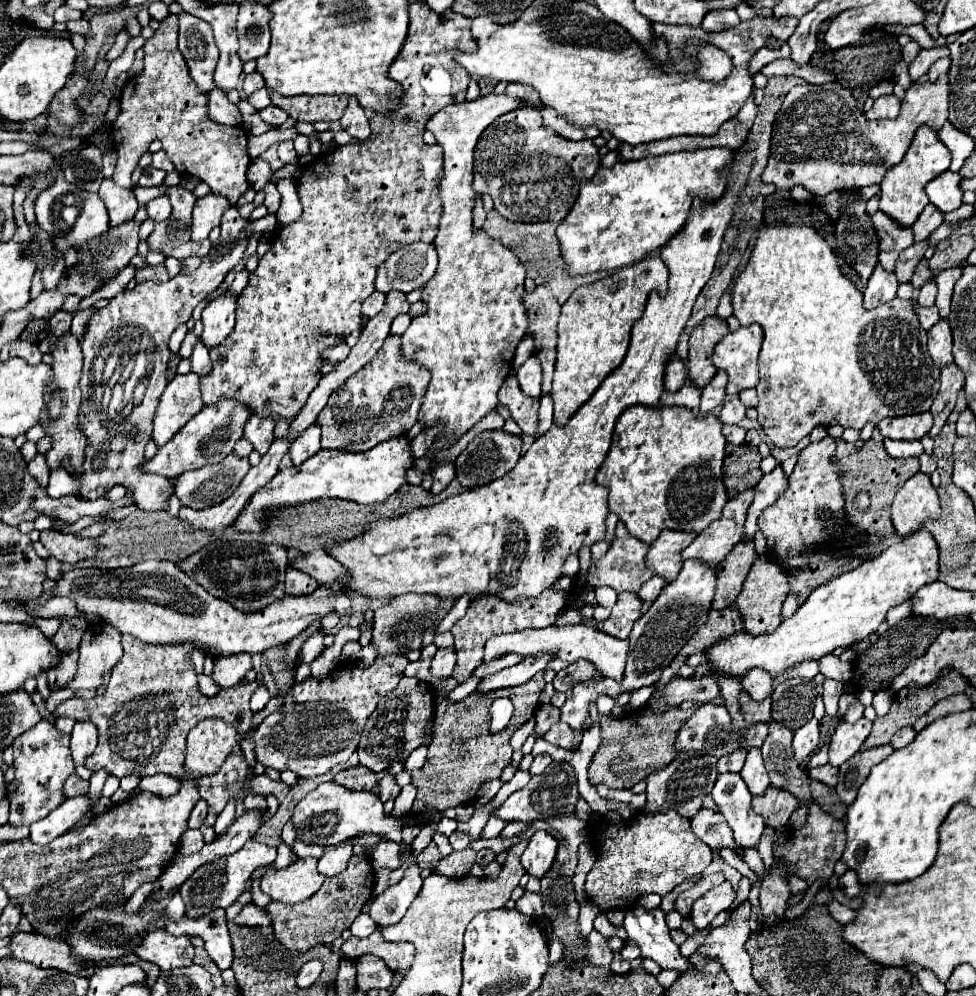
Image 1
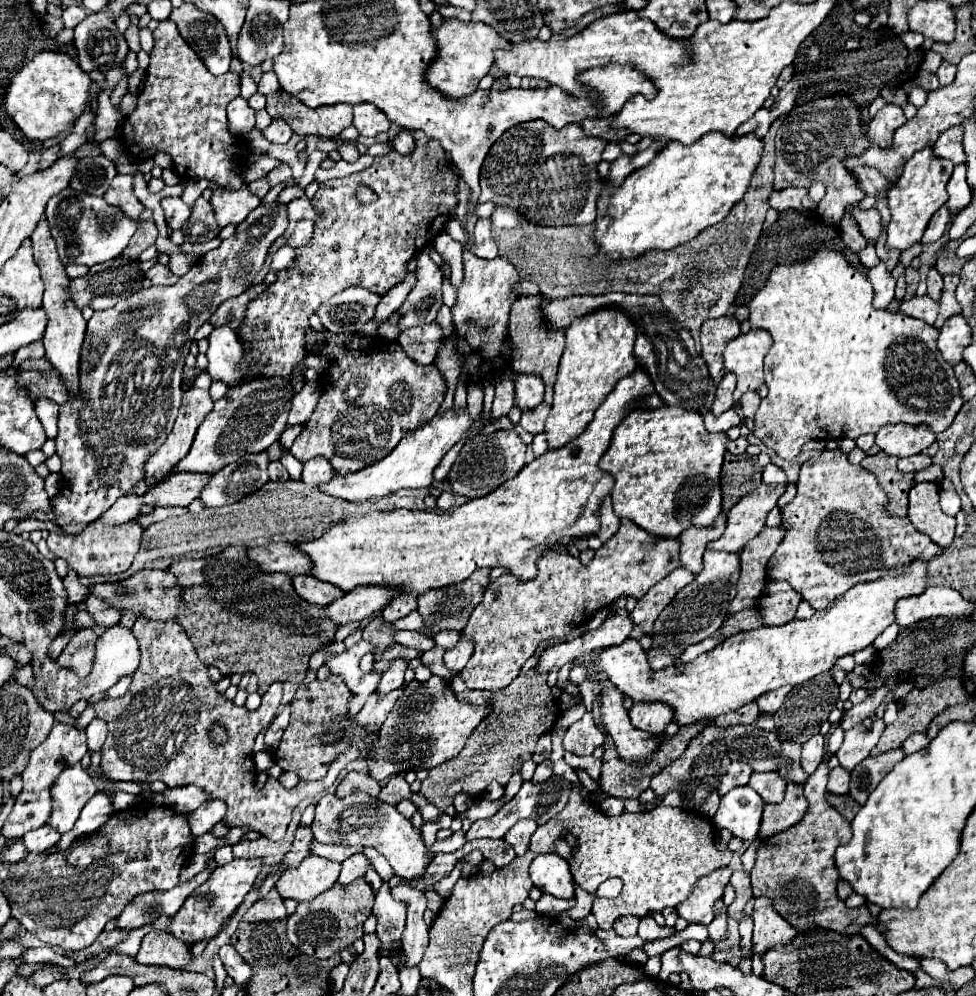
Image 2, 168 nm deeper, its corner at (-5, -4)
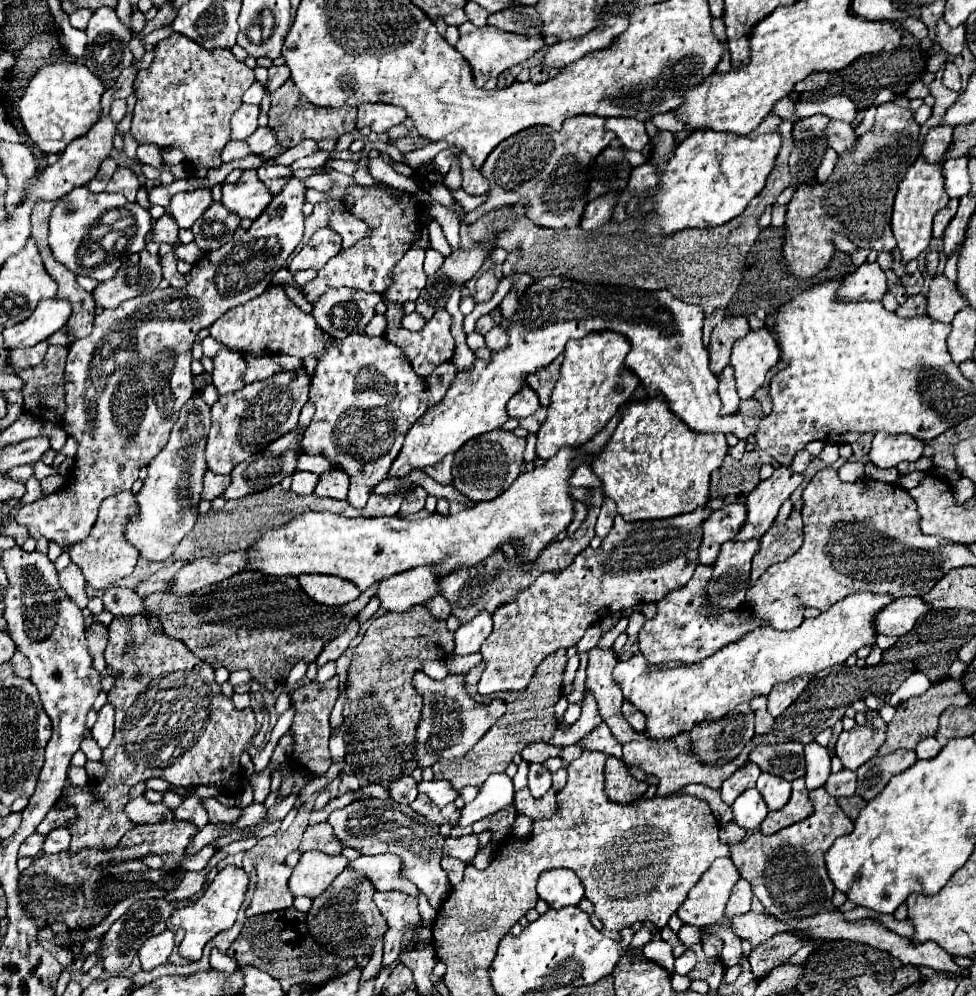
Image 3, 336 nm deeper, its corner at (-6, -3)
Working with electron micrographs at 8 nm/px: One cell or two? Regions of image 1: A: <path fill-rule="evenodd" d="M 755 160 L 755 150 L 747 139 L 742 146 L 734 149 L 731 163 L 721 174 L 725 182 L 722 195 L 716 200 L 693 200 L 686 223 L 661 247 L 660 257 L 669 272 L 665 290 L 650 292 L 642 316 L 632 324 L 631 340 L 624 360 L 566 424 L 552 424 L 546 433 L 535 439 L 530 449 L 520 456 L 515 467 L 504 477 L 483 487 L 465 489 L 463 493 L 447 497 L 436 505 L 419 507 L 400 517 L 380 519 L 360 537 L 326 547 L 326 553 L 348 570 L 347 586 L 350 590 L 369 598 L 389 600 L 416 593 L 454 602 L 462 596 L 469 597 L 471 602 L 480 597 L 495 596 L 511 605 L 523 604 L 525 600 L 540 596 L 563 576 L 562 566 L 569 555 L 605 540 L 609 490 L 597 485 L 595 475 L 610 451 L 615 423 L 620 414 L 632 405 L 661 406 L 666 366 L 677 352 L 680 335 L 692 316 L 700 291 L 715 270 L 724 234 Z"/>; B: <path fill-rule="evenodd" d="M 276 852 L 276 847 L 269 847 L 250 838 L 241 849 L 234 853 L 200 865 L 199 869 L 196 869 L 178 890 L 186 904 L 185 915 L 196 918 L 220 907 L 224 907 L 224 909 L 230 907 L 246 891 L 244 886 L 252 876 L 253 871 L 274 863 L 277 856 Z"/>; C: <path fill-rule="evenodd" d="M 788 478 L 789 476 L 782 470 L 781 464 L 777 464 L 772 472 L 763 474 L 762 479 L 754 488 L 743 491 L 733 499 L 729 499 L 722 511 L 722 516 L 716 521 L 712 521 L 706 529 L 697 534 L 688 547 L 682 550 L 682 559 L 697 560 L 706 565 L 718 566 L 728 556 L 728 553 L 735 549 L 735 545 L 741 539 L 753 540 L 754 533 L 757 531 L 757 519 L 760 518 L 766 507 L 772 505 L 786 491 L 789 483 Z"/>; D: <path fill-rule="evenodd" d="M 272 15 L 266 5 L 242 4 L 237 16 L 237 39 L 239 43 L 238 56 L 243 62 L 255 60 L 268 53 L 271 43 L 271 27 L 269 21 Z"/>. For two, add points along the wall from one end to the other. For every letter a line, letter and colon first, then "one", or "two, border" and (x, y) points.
A: one
B: one
C: two, border (753, 488), (752, 499), (747, 506), (744, 519), (742, 538)
D: one

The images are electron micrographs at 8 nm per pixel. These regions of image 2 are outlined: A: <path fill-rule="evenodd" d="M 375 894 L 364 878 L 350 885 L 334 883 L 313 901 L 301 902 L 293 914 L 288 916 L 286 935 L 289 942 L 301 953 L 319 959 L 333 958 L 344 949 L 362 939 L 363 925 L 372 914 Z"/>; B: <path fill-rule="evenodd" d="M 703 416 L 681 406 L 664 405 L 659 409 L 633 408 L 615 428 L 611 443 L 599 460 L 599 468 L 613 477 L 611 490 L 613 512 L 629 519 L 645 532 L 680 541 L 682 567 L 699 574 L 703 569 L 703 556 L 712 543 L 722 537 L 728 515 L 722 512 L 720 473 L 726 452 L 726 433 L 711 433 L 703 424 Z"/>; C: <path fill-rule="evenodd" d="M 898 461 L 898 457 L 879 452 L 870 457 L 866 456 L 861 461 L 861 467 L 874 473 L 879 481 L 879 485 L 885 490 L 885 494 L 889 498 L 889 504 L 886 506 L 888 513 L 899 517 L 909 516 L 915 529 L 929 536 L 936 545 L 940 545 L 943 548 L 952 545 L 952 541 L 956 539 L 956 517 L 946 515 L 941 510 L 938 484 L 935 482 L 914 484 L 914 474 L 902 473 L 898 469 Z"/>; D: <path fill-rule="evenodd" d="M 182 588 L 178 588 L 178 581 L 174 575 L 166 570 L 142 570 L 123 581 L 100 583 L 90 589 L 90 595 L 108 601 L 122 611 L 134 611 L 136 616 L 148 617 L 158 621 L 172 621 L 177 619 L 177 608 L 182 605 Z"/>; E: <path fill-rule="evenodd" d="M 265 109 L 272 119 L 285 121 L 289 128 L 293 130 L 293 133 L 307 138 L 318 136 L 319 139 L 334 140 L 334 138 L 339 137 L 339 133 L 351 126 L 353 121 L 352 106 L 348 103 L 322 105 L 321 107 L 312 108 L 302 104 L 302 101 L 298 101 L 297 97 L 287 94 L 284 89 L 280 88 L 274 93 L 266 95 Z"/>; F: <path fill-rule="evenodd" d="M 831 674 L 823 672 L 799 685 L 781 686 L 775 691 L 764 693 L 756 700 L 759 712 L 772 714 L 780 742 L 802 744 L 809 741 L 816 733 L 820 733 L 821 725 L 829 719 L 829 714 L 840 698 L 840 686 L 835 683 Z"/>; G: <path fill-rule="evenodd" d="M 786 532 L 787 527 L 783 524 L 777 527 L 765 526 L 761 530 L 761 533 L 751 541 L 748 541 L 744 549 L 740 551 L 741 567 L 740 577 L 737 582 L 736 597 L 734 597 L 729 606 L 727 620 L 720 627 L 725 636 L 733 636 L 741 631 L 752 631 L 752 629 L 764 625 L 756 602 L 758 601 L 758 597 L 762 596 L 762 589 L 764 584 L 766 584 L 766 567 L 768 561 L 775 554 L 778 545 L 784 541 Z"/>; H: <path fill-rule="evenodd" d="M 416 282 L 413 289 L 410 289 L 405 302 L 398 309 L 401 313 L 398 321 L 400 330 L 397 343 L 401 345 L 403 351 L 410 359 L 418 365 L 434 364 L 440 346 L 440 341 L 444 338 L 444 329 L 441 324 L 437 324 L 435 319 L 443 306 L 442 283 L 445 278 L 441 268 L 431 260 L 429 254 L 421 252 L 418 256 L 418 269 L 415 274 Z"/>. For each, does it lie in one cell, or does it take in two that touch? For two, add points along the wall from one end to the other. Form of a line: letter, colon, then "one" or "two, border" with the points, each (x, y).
A: one
B: two, border (722, 512), (709, 524), (693, 524), (677, 537)
C: two, border (914, 484), (909, 489), (907, 495), (908, 515)
D: one
E: one
F: two, border (794, 686), (779, 708), (772, 714)
G: two, border (756, 607), (750, 606), (728, 616)
H: two, border (434, 322), (405, 328), (400, 332)

